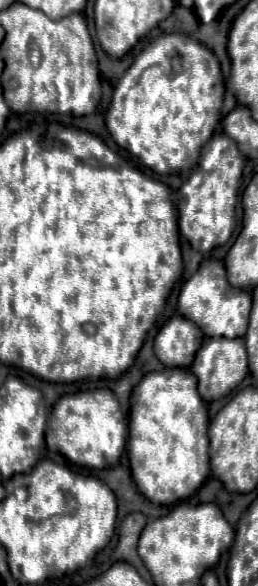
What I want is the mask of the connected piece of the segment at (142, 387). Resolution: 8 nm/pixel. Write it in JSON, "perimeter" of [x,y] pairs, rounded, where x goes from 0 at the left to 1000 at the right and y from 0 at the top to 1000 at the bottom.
{"perimeter":[[[733,630],[601,633],[547,647],[508,688],[500,780],[516,817],[578,855],[663,862],[779,831],[810,811],[802,725],[802,688],[771,677],[756,640]]]}

